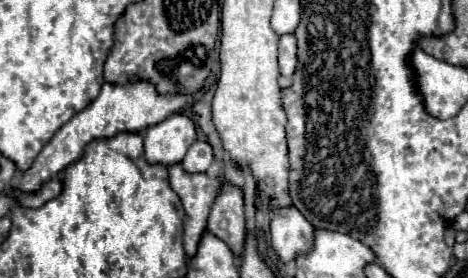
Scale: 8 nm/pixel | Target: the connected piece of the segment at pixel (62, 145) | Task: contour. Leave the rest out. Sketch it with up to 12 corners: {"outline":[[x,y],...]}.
{"outline":[[146,81],[104,83],[22,175],[36,191],[92,139],[144,131],[180,111],[184,93]]}

